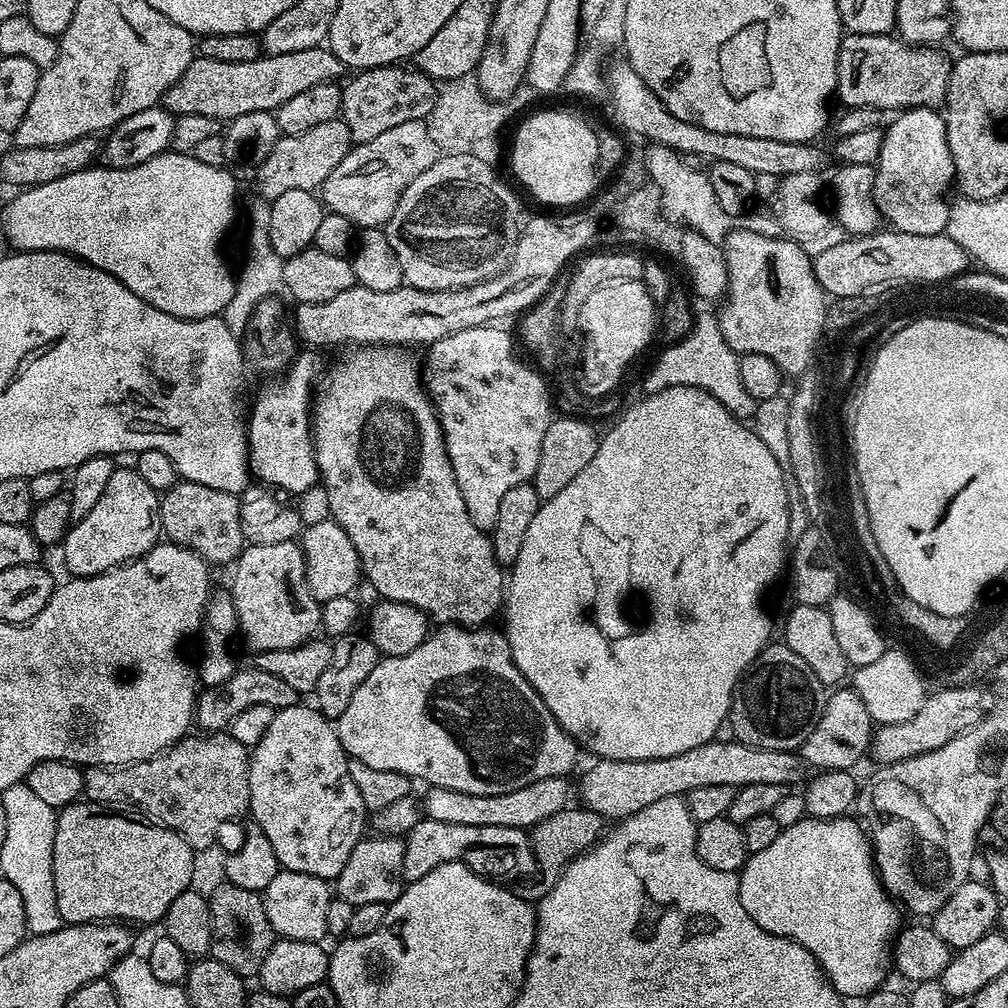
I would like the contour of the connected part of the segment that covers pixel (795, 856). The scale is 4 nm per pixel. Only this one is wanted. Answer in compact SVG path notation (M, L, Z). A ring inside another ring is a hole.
M847 815L835 816L832 820L805 818L794 822L794 826L782 828L778 838L774 838L774 842L770 842L770 846L766 846L766 850L753 852L744 861L744 866L738 873L740 878L740 901L742 902L742 910L746 910L746 914L750 914L750 918L754 918L754 922L758 922L758 926L762 926L762 930L766 930L770 934L790 938L801 944L806 950L810 950L810 954L814 954L814 958L823 968L829 984L842 998L849 998L848 996L863 998L869 996L876 989L885 987L887 980L884 979L888 976L888 968L890 972L894 964L894 956L890 949L893 947L902 927L902 921L900 921L901 909L898 907L897 901L889 896L888 891L884 889L884 883L880 881L880 874L876 871L876 861L872 854L872 846L865 829L855 819L853 819L854 821L848 819L852 818Z

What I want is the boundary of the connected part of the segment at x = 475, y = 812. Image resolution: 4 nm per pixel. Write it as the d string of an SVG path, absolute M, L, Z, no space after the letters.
M563 776L542 778L538 782L530 782L530 786L522 786L522 790L510 790L506 794L462 794L462 790L446 790L445 788L429 787L428 793L422 796L422 812L427 819L438 822L458 822L458 826L510 826L530 830L538 822L550 818L550 814L558 814L563 808L569 807L574 800L574 788Z

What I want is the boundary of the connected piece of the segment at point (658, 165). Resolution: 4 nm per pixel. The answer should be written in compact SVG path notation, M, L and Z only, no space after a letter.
M649 143L647 148L648 153L644 156L644 168L648 171L646 176L649 181L659 182L660 187L664 188L665 218L671 224L702 234L710 241L723 241L733 231L734 220L722 210L714 194L714 186L710 186L708 181L707 171L689 168L685 157L674 150L663 148L660 144Z

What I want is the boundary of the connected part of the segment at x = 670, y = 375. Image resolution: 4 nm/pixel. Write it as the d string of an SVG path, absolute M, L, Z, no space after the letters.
M697 307L690 334L686 334L686 338L677 344L667 345L663 350L665 352L653 362L644 380L648 392L666 390L670 386L694 386L718 398L718 402L722 402L722 406L726 406L726 410L730 410L730 414L739 420L748 422L753 419L758 401L750 398L746 386L742 386L742 378L738 375L740 356L732 349L730 342L726 342L722 335L720 317L713 309L711 312L708 308Z

